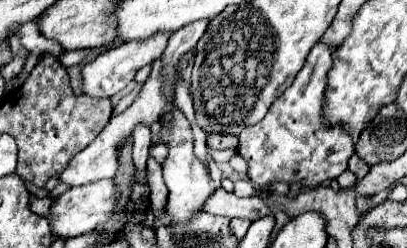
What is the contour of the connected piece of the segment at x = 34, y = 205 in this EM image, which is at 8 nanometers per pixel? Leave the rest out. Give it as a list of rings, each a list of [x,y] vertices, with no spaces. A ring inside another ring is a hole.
[[[33,195],[33,199],[31,199],[31,211],[33,213],[37,213],[37,215],[49,215],[49,207],[51,207],[51,199],[39,199],[39,197],[35,197]]]

